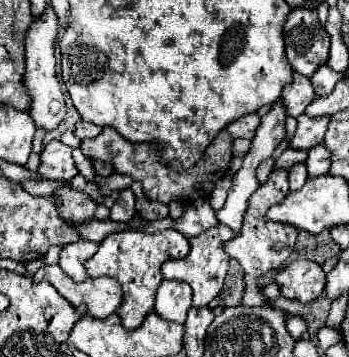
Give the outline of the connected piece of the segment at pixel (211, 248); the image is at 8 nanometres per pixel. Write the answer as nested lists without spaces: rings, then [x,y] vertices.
[[[219,223],[211,229],[207,229],[205,233],[197,235],[197,237],[191,237],[189,243],[191,243],[191,251],[187,257],[183,259],[173,259],[173,261],[167,261],[161,269],[163,277],[165,279],[179,279],[179,281],[185,281],[191,285],[193,289],[193,305],[195,307],[205,307],[209,301],[213,301],[221,287],[223,287],[223,281],[225,281],[225,275],[227,275],[227,267],[229,267],[229,255],[221,249],[221,245],[225,241],[229,241],[233,237],[233,231]]]

